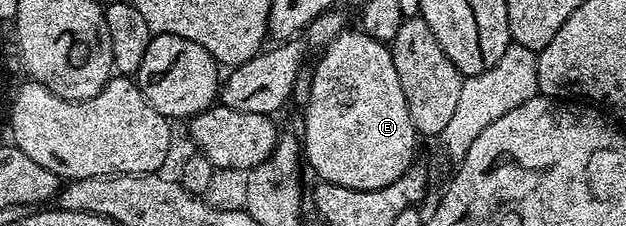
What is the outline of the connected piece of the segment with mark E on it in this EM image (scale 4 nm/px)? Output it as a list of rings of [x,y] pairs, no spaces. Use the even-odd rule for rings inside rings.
[[[346,29],[336,35],[331,42],[325,44],[320,52],[321,60],[316,61],[313,68],[314,80],[311,81],[310,103],[303,109],[305,115],[305,139],[303,135],[303,155],[313,166],[313,171],[318,180],[343,185],[347,189],[383,189],[383,185],[391,185],[414,162],[413,150],[417,147],[419,136],[417,130],[411,125],[411,113],[407,113],[407,97],[403,97],[403,85],[399,85],[399,73],[395,73],[395,61],[392,50],[386,44],[375,41],[375,37],[367,37],[360,29]]]

